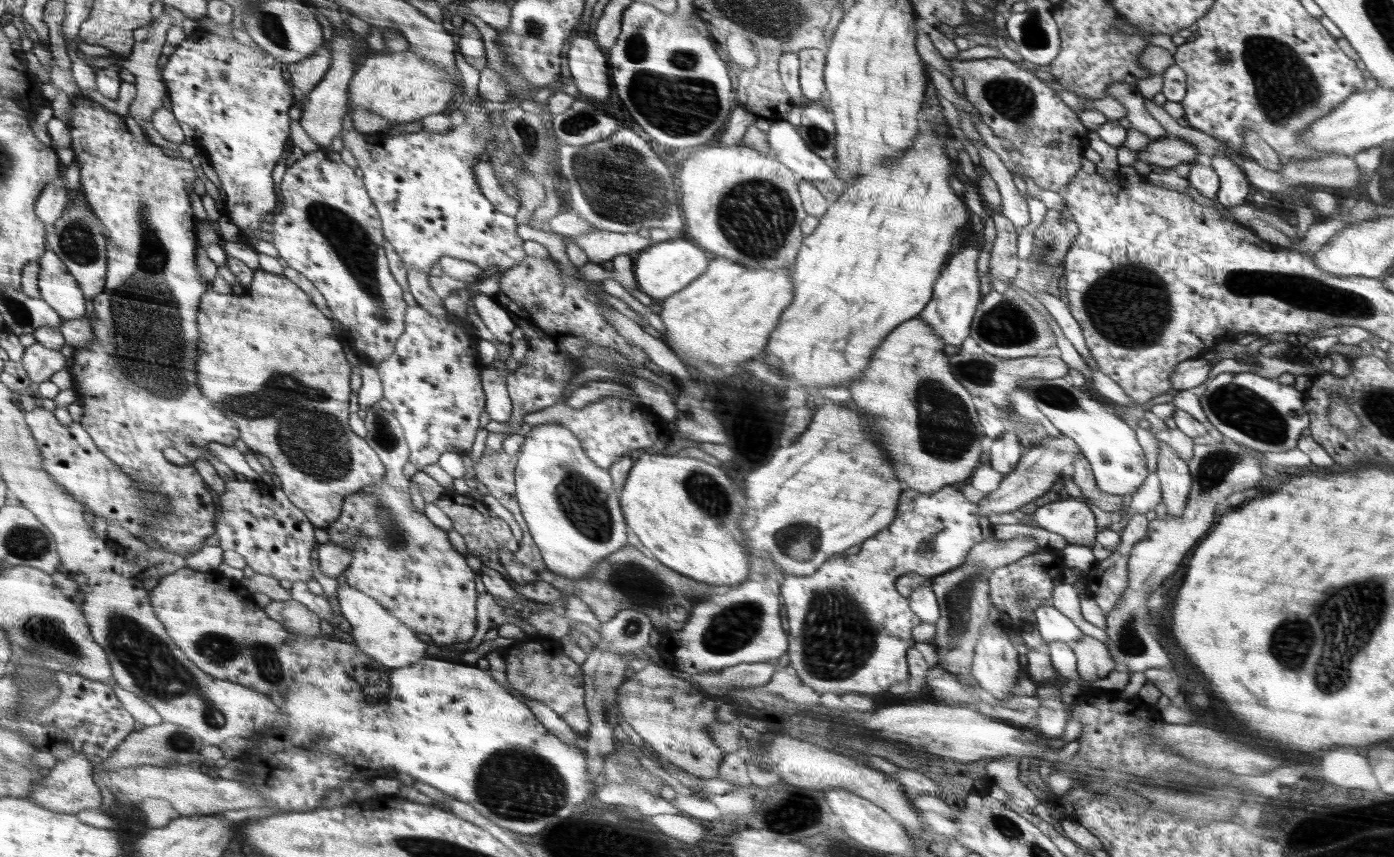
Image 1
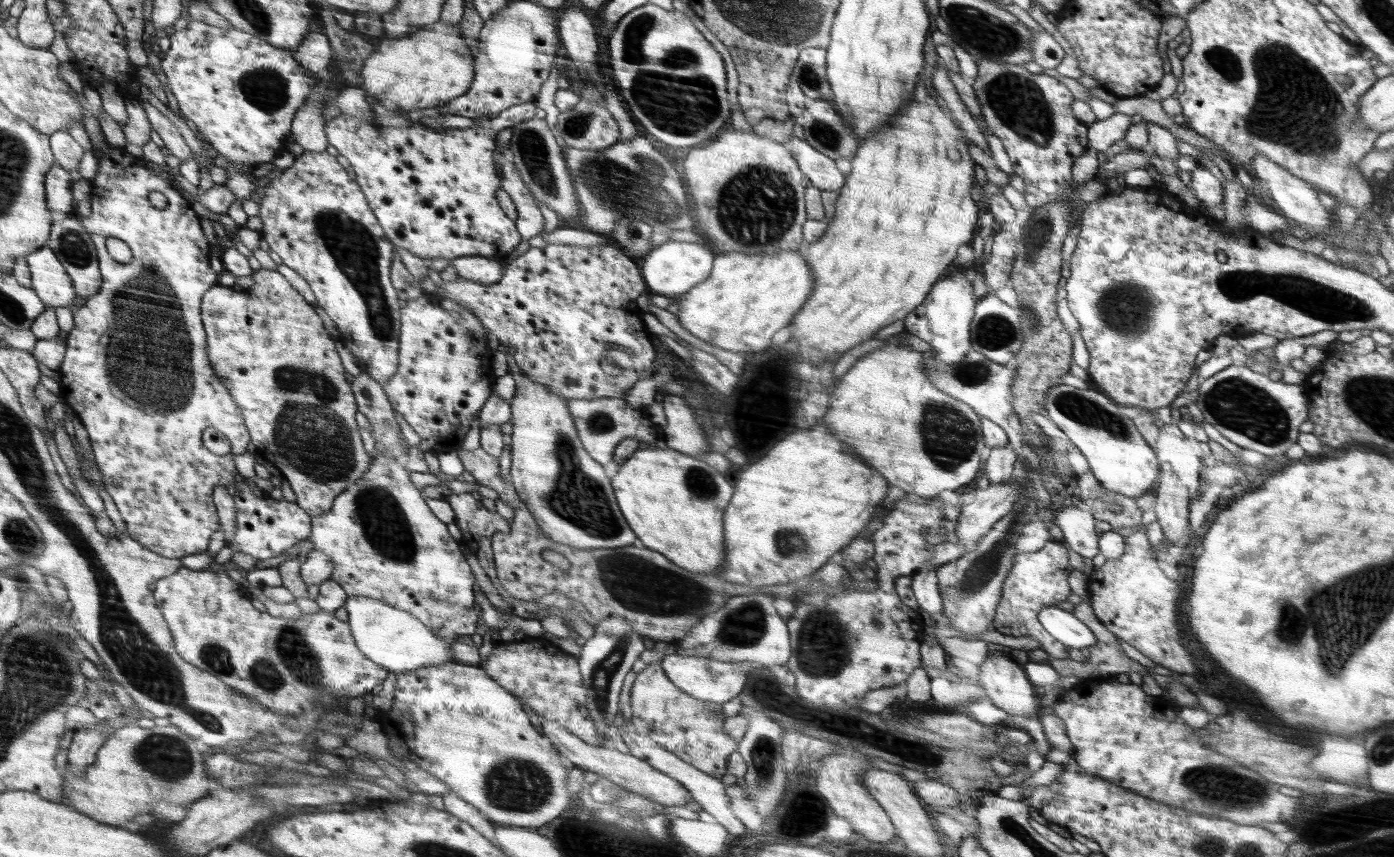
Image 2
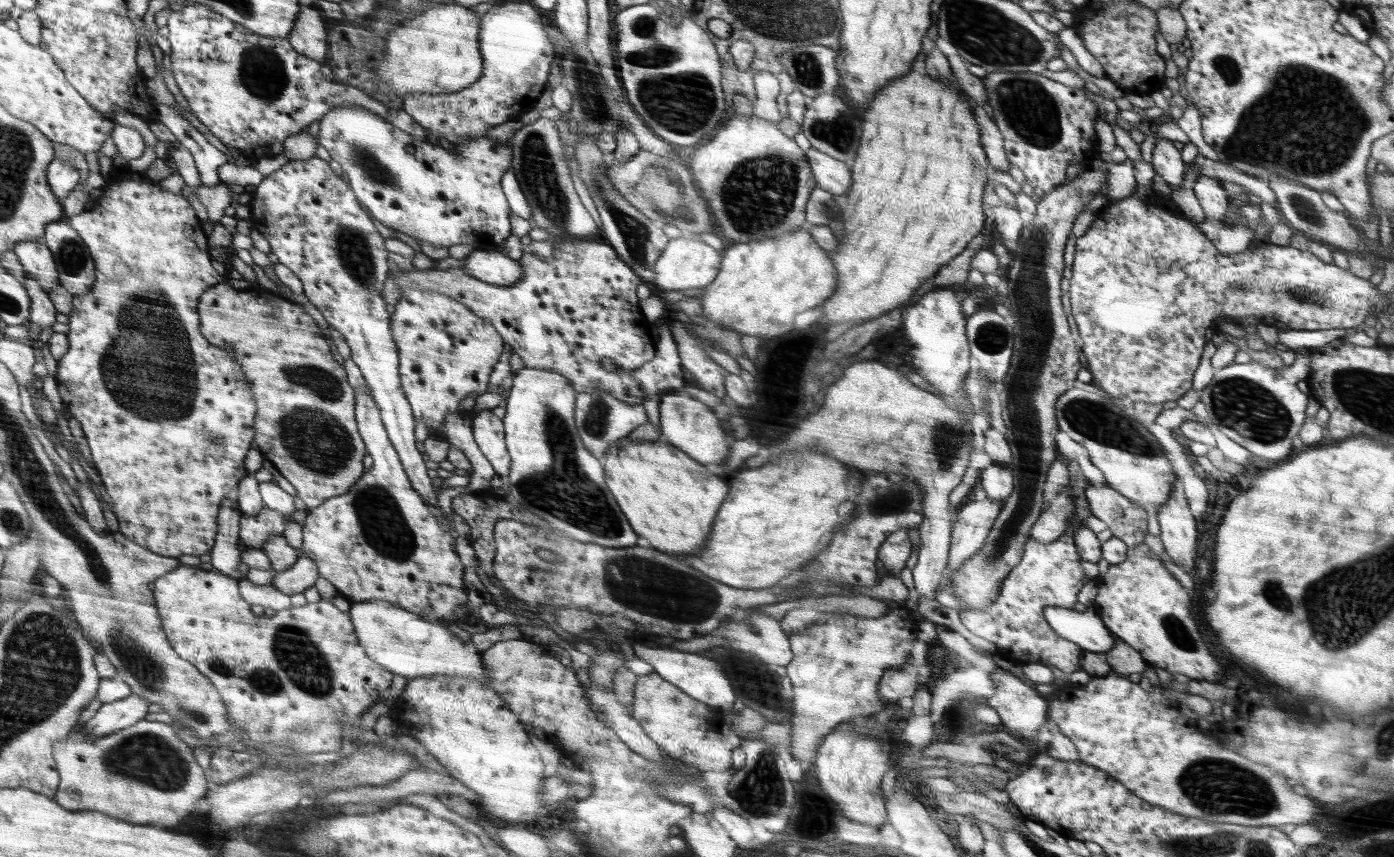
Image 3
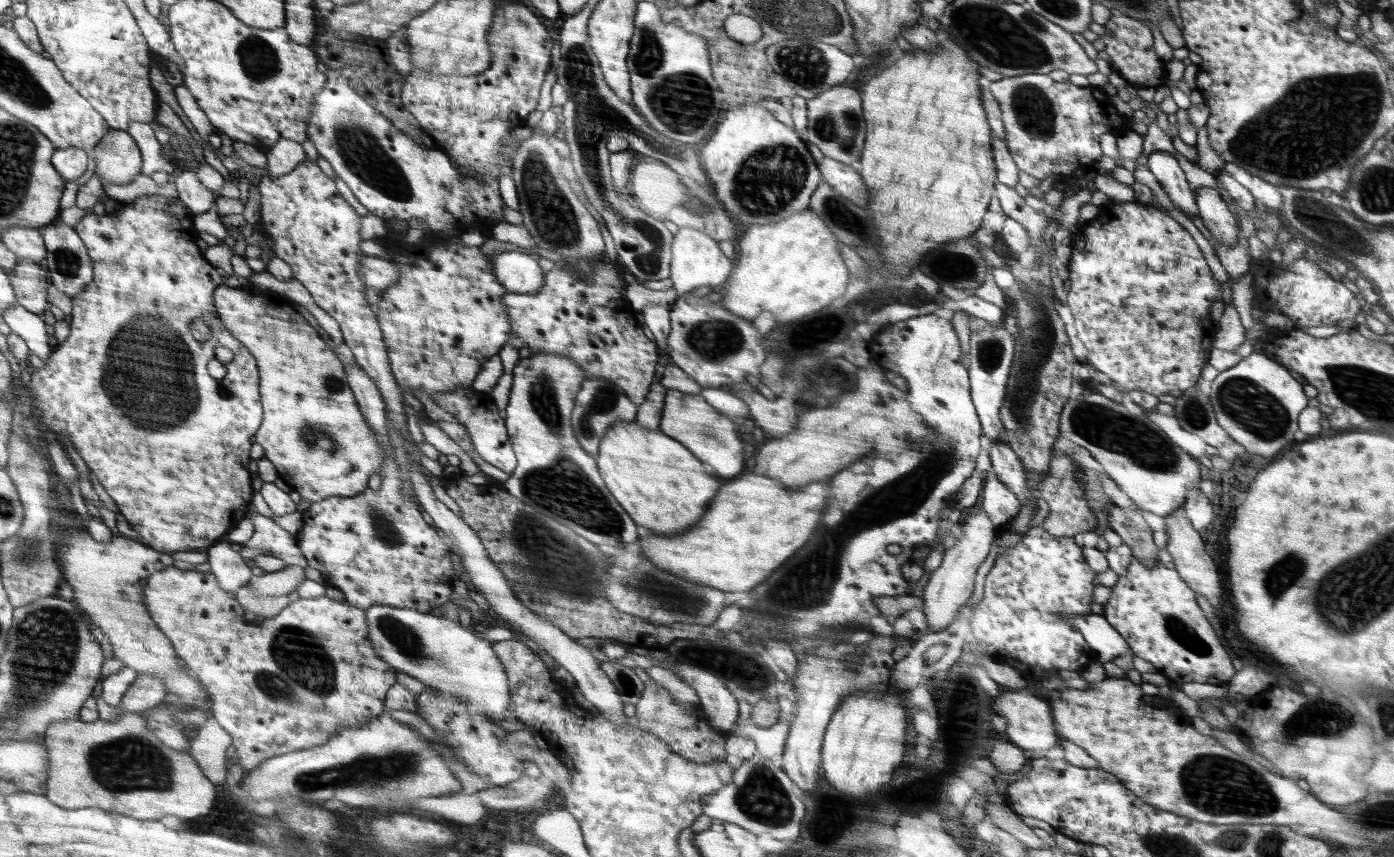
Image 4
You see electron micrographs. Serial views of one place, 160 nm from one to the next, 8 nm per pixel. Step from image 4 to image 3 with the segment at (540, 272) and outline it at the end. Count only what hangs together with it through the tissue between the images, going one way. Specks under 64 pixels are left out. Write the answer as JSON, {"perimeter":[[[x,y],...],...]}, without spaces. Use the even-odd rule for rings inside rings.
{"perimeter":[[[473,250],[465,258],[463,270],[486,284],[503,287],[517,283],[523,277],[519,261],[499,250]]]}

